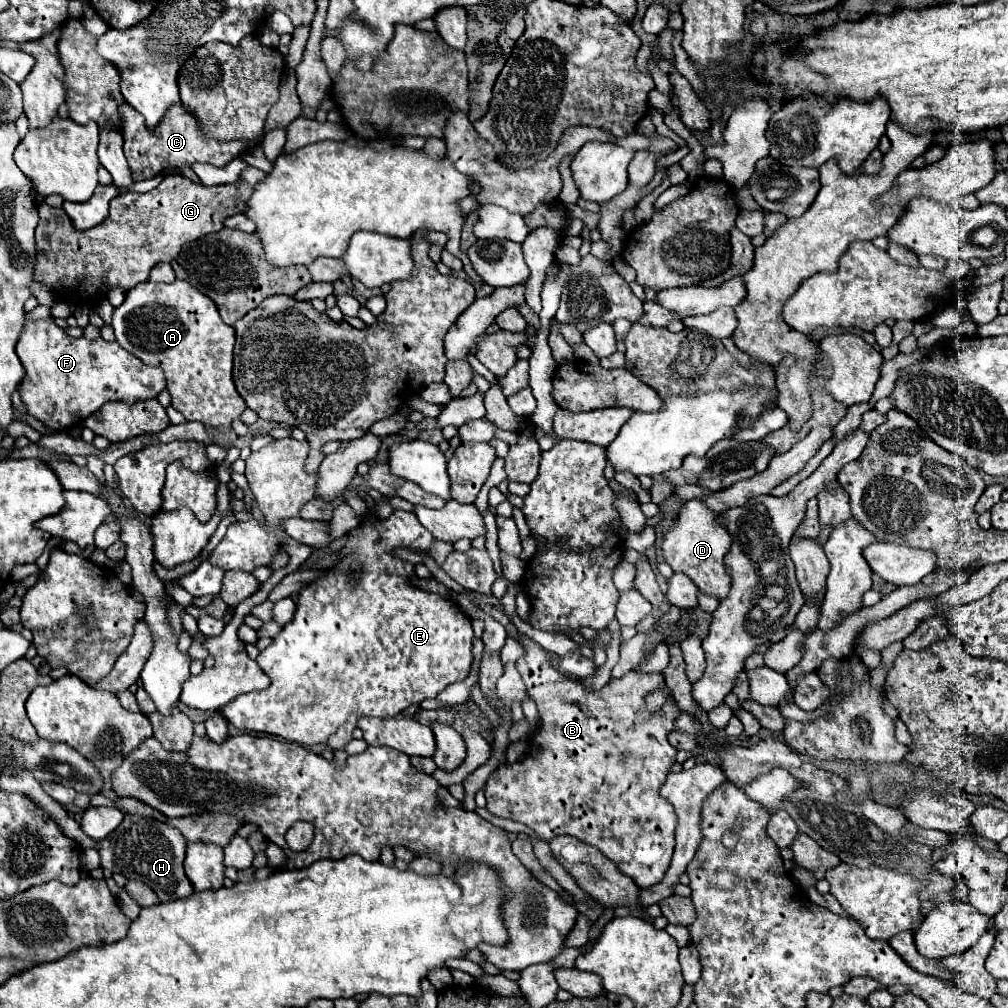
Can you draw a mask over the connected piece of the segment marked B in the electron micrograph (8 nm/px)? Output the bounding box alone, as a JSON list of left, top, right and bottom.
[485,633,679,889]

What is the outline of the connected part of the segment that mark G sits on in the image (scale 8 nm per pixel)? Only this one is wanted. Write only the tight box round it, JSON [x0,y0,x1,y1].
[35,167,265,301]

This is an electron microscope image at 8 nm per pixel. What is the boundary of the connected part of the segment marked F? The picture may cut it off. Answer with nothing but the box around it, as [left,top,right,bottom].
[17,317,167,431]

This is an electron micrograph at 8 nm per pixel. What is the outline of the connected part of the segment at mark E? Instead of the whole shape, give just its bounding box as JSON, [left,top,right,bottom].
[223,511,475,747]

